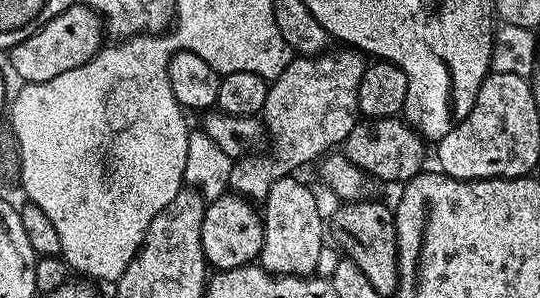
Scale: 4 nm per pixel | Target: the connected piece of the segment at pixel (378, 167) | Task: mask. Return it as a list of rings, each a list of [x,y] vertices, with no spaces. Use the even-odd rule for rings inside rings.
[[[401,116],[376,117],[359,120],[352,127],[344,143],[344,154],[360,171],[370,179],[379,177],[382,181],[411,181],[417,173],[423,172],[422,160],[426,157],[427,142]]]

